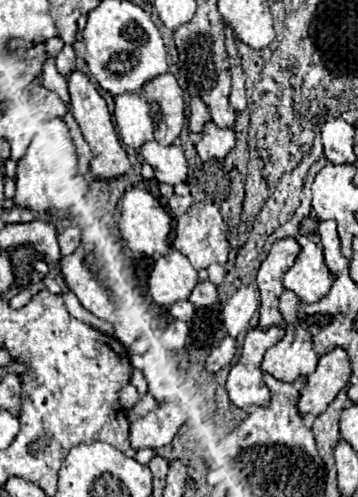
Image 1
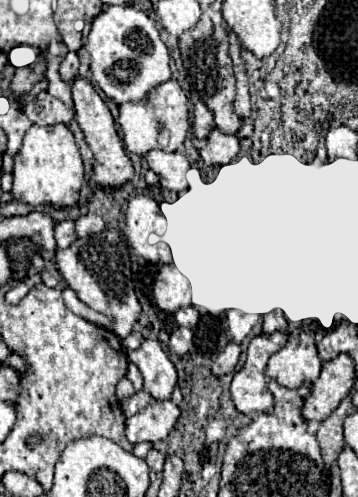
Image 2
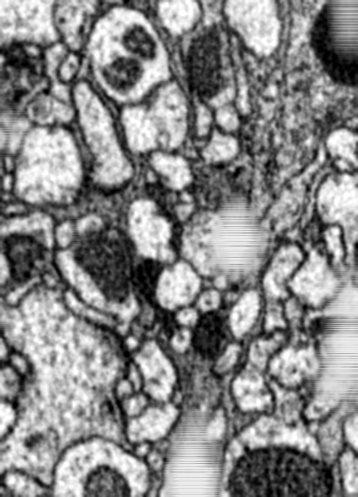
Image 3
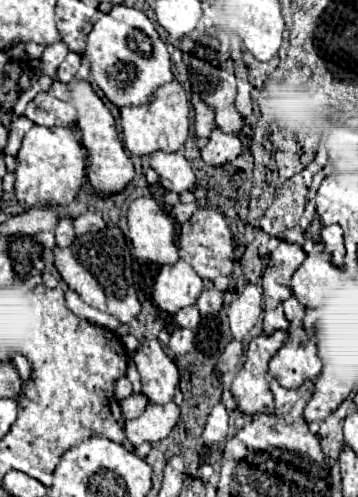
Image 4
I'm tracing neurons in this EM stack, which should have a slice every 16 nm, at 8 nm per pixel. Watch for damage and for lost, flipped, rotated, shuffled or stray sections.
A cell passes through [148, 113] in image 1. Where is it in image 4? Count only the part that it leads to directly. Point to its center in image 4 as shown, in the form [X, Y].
[162, 125]

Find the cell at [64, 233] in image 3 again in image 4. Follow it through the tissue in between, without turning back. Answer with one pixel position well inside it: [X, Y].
[65, 231]

